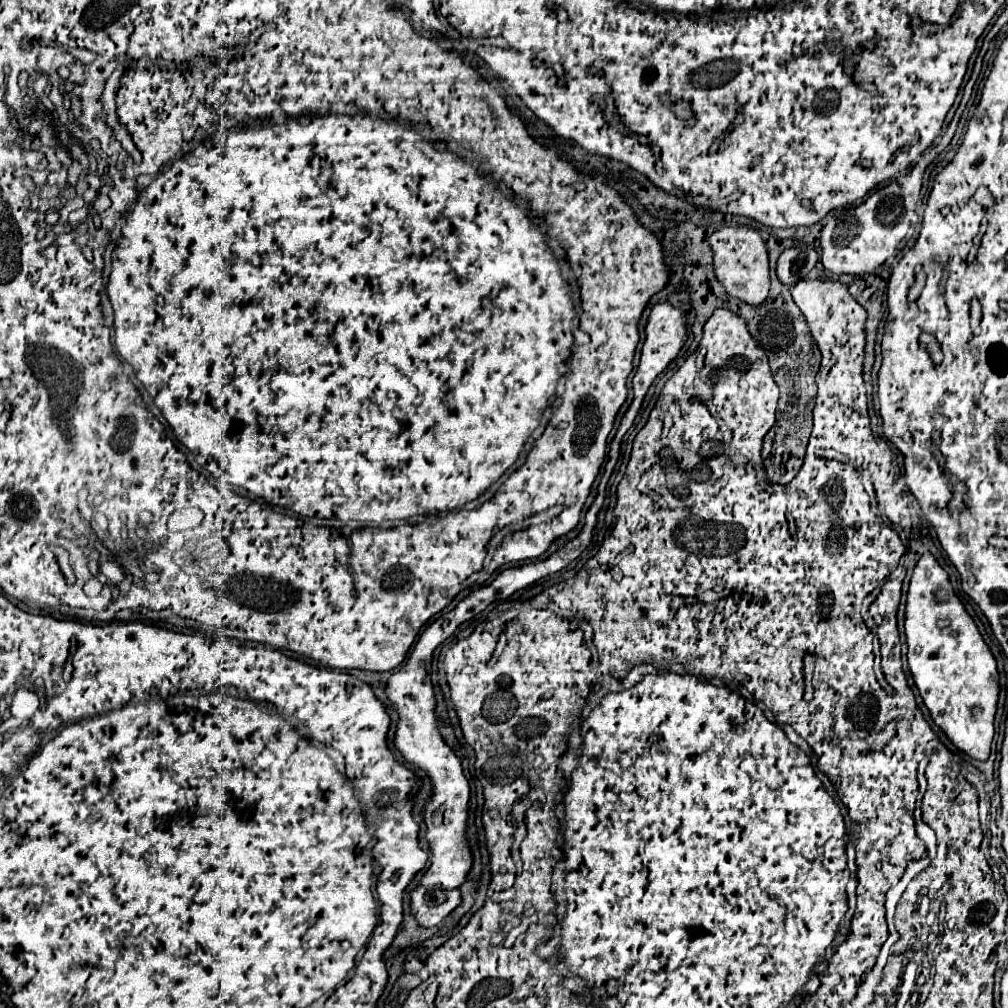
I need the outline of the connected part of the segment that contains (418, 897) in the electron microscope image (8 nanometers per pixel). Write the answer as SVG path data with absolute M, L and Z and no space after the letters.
M417 887L411 893L411 911L415 915L415 919L419 921L421 927L433 927L439 921L443 921L459 903L461 903L461 891L459 889L451 889L445 891L445 901L443 903L429 903L427 901L427 893L431 889L427 887Z

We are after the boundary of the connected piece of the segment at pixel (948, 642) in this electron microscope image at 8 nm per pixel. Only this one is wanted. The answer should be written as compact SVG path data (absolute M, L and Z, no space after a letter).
M925 551L913 571L909 591L907 591L907 619L905 619L905 635L907 635L907 657L909 669L923 697L925 707L931 713L931 719L943 729L949 741L969 757L985 761L989 757L989 747L993 741L993 723L997 713L997 699L999 699L999 673L993 653L989 655L989 647L985 645L983 637L977 631L977 625L963 609L961 601L953 593L949 583L949 575L945 569L935 561L935 557Z

